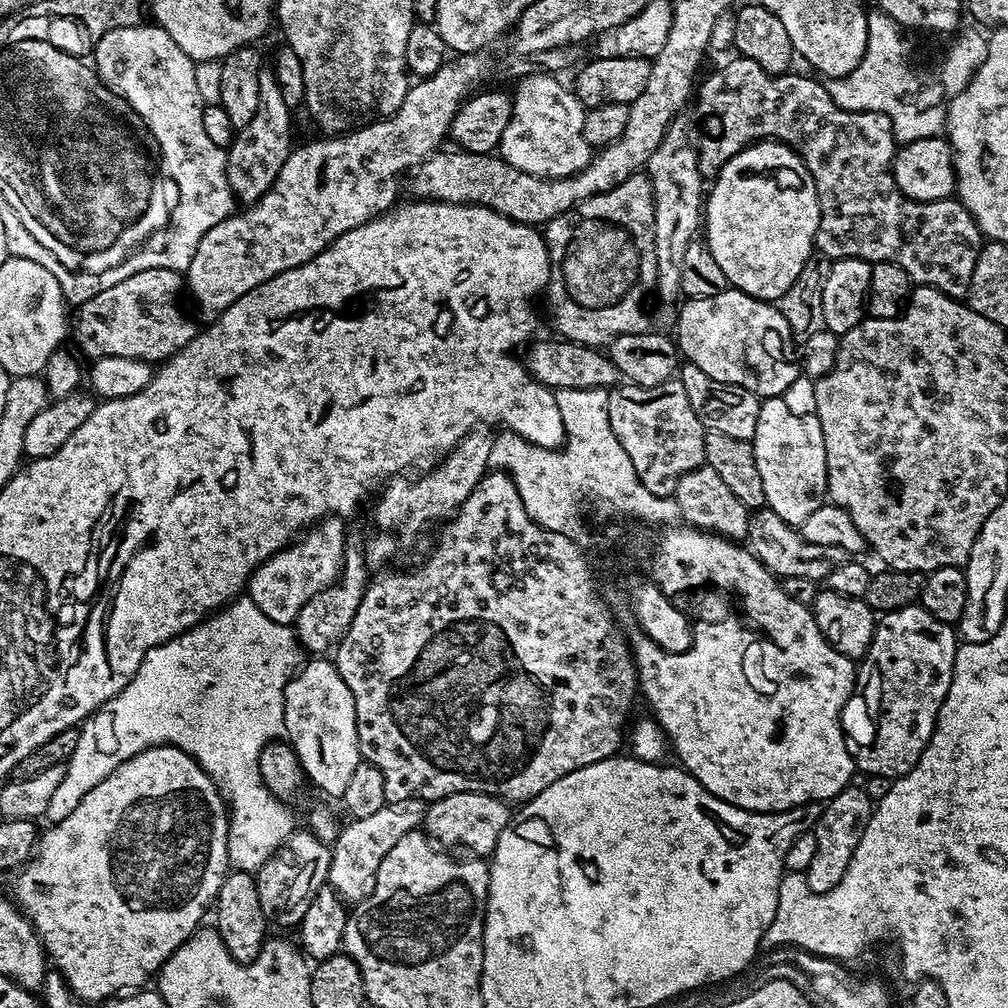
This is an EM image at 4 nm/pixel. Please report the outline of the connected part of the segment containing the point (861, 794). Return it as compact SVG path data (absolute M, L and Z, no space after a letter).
M860 786L842 789L834 799L821 807L814 825L818 847L806 873L810 890L829 892L838 886L838 882L842 882L842 874L846 874L846 866L850 866L850 858L854 858L854 850L866 830L866 822L870 822L873 807L874 801Z

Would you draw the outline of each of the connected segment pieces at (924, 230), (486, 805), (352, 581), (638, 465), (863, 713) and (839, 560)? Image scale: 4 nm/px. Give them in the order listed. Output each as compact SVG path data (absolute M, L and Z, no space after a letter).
M740 56L735 59L730 61L729 64L722 65L713 76L706 77L704 85L702 85L702 80L694 96L694 102L696 98L696 112L704 119L704 133L699 133L698 136L700 172L704 177L716 177L720 173L720 168L727 160L734 158L734 154L738 154L743 148L747 148L749 144L756 143L757 140L779 140L781 144L787 144L789 148L793 148L804 159L806 170L810 170L810 174L814 178L814 186L818 194L818 202L820 203L820 221L818 222L814 246L821 255L832 261L840 260L842 257L857 257L871 264L878 261L894 262L898 266L902 266L902 270L906 270L906 274L912 280L913 285L937 288L939 292L945 292L948 296L955 296L957 298L967 297L970 278L974 274L974 262L978 262L978 254L982 247L980 227L970 213L965 210L959 199L949 198L946 200L935 200L934 202L918 202L908 196L904 196L902 190L898 190L898 186L894 182L894 174L892 173L892 160L896 157L898 145L896 137L892 135L890 118L886 114L878 114L877 112L847 112L842 110L832 101L827 87L819 79L816 79L816 81L811 80L808 76L792 76L793 74L771 76L769 72L762 70L762 66L758 66L758 62L750 62L750 58Z
M459 792L450 794L441 800L431 801L424 809L423 831L437 845L461 844L469 848L471 855L476 858L491 857L498 846L498 834L506 830L510 819L509 805L498 796L485 792Z
M352 546L344 549L344 564L340 568L340 574L336 578L335 584L326 586L324 590L318 590L318 594L314 594L314 598L310 598L310 602L306 602L306 606L302 606L302 610L298 610L294 621L294 635L300 641L303 651L308 654L324 654L329 650L335 649L339 645L341 638L350 630L350 622L354 620L354 614L358 612L358 602L362 602L362 594L368 588L370 579L370 569L366 563L366 556L363 551L360 552Z
M673 378L658 386L620 382L608 392L608 413L622 450L630 454L640 481L655 496L671 497L676 491L675 480L704 463L706 429L698 414L694 414L680 379Z
M901 606L893 612L883 613L877 619L874 638L866 650L864 659L858 664L856 686L840 715L844 735L856 747L855 767L859 771L861 768L865 777L905 776L918 762L918 758L922 758L922 750L926 750L932 737L938 710L950 690L957 647L957 629L934 618L934 614L930 614L925 608Z
M766 506L755 509L748 517L746 547L777 578L805 577L824 582L832 570L850 559L849 552L841 546L818 546L818 542L806 542L799 527L787 524Z

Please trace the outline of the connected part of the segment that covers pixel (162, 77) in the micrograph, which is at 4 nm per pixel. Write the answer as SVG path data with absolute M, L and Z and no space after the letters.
M152 22L112 29L94 44L94 67L101 82L125 100L148 127L156 139L159 159L164 159L168 167L166 175L178 184L178 206L173 210L176 213L176 225L173 226L176 244L167 244L161 239L153 248L141 247L140 260L129 255L127 259L136 264L136 271L165 268L187 273L190 258L194 258L194 250L198 250L198 242L202 242L206 230L218 226L218 222L234 211L227 151L214 146L202 127L205 104L194 82L196 65L197 61L178 50L178 42L174 42L164 28L157 28Z

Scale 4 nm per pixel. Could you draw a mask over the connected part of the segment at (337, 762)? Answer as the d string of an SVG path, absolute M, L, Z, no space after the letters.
M312 658L309 662L301 663L295 669L284 691L284 730L283 735L291 745L300 760L301 770L304 772L307 783L313 784L320 792L328 796L343 798L346 794L346 785L354 770L362 762L360 747L358 746L358 718L354 710L354 694L350 694L350 686L342 682L342 674L338 674L335 663L328 658Z

